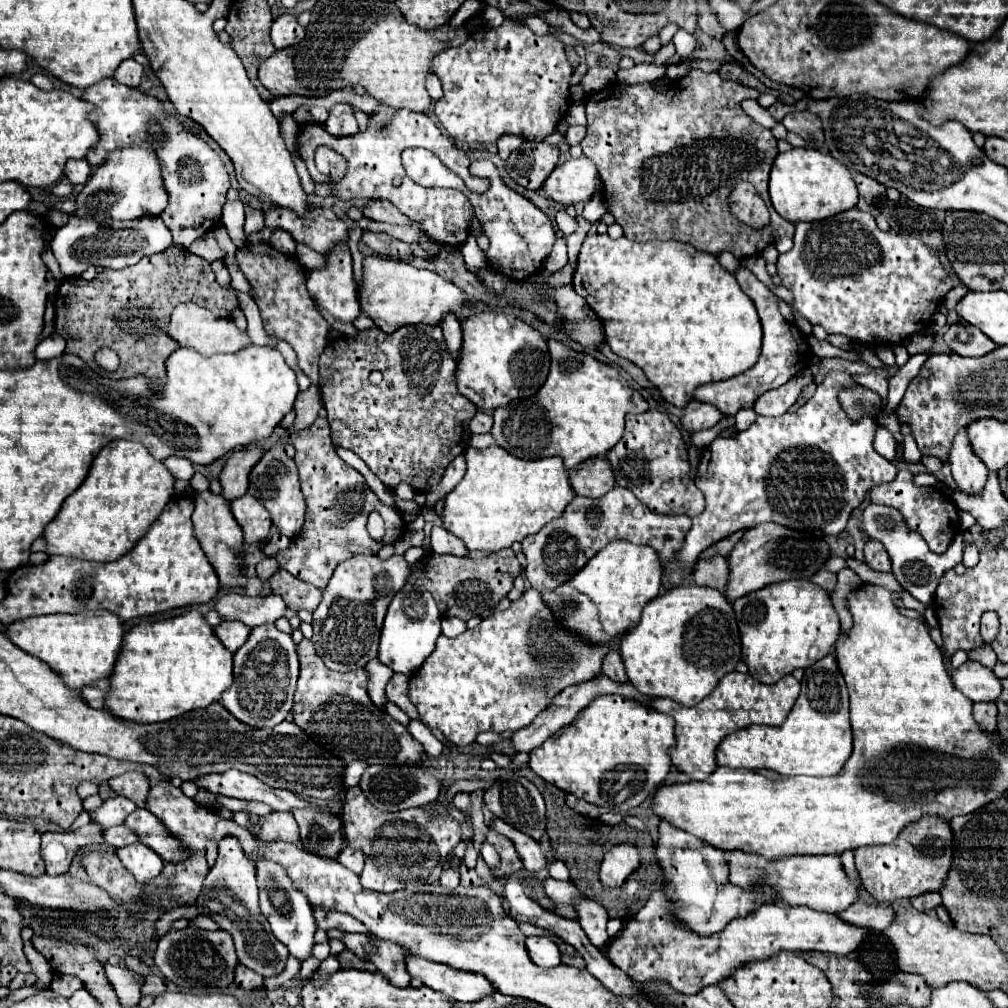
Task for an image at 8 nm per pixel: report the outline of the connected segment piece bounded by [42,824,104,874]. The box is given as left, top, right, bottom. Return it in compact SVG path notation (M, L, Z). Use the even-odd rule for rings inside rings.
M94 824L82 826L76 832L44 832L42 834L42 858L46 864L46 874L64 874L70 862L84 842L102 842L102 830Z

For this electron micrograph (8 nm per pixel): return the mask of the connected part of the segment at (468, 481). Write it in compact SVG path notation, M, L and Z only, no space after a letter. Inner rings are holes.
M468 446L468 470L444 502L444 528L456 534L468 550L498 552L512 542L536 534L546 522L562 516L564 508L576 498L568 470L560 456L542 460L522 460L500 446L484 450Z

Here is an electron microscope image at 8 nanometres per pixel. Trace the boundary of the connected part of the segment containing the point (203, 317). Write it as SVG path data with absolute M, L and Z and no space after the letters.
M194 302L178 304L172 310L172 316L170 316L170 322L168 322L168 334L182 348L192 348L202 356L214 356L214 354L220 354L220 352L234 352L234 350L240 350L242 346L250 344L248 336L244 332L240 332L236 328L236 324L228 324L222 318L212 318L210 310L200 308Z

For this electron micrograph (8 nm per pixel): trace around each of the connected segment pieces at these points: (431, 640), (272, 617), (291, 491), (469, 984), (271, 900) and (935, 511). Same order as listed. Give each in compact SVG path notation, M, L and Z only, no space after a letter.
M410 582L394 596L384 618L378 660L390 666L394 672L414 676L422 662L434 652L436 640L440 636L440 610L428 592L418 592Z
M228 592L214 606L224 620L238 618L248 626L274 624L278 618L286 614L286 602L278 594L270 594L268 598L250 598L244 594Z
M280 442L274 444L268 452L264 452L264 456L252 468L252 472L250 472L250 484L248 484L248 494L252 494L254 498L260 500L260 504L270 512L272 522L278 526L278 530L284 536L294 538L294 536L298 536L302 532L306 502L304 502L304 496L300 492L298 468L296 468L294 460L286 456L284 446Z
M406 956L406 970L412 978L420 978L424 986L434 992L446 994L450 1000L458 1002L474 1002L494 992L494 986L482 978L482 974L466 974L462 970L452 970L450 966L442 966L438 962L430 962L424 958Z
M260 860L256 876L258 876L258 888L260 888L260 910L268 918L274 936L290 950L290 954L296 960L306 962L312 956L314 932L316 932L316 922L312 916L310 904L302 894L298 894L298 890L294 890L288 874L278 864Z
M908 468L900 470L892 482L882 484L882 486L874 486L870 490L870 502L898 508L902 512L902 516L906 518L908 526L912 526L912 530L918 530L922 534L922 538L928 542L930 550L936 554L946 552L946 548L950 546L950 542L954 540L954 536L960 530L960 514L958 514L958 508L954 506L952 496L948 496L940 488L916 486L914 474Z

